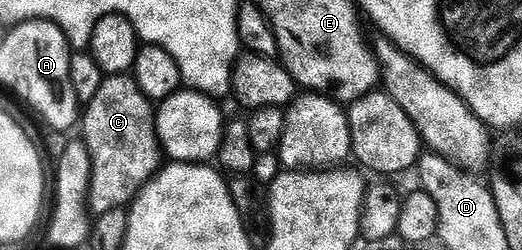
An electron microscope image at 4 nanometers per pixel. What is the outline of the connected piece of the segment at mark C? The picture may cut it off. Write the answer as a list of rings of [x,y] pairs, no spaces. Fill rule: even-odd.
[[[130,73],[112,74],[104,77],[101,89],[93,100],[85,104],[81,114],[81,140],[87,146],[91,157],[91,186],[89,189],[89,210],[98,216],[110,209],[126,207],[135,201],[139,191],[159,173],[161,169],[161,147],[159,134],[155,130],[156,107],[146,98]]]

